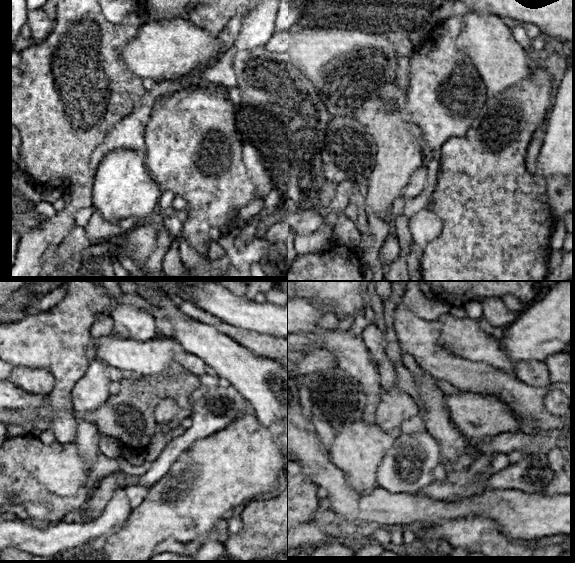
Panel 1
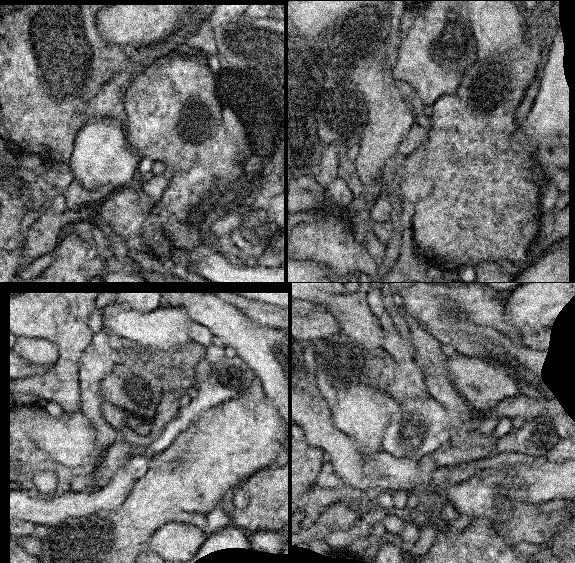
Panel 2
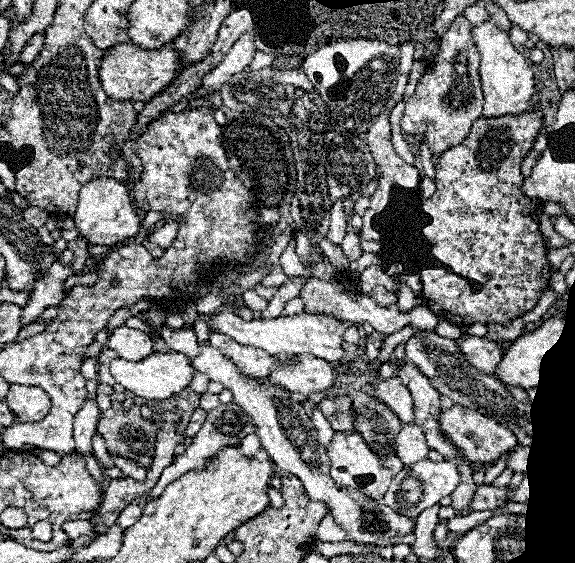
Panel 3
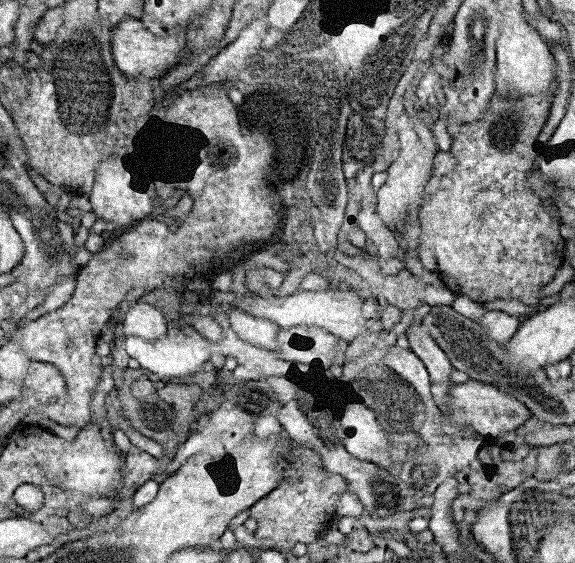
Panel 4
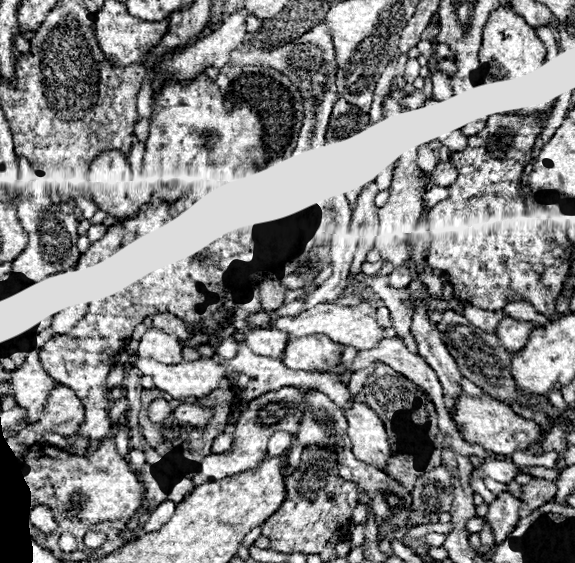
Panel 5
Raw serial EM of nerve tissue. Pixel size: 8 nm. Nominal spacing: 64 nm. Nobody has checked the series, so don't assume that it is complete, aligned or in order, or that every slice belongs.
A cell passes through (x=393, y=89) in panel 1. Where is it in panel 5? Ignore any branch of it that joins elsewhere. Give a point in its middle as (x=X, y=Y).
(x=400, y=215)

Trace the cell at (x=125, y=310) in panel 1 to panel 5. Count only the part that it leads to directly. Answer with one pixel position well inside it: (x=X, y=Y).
(x=156, y=345)

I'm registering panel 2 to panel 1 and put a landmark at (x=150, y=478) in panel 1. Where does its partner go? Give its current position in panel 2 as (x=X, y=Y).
(x=156, y=447)

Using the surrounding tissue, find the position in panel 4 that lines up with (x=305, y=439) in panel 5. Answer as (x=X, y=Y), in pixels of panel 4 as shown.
(x=294, y=430)

